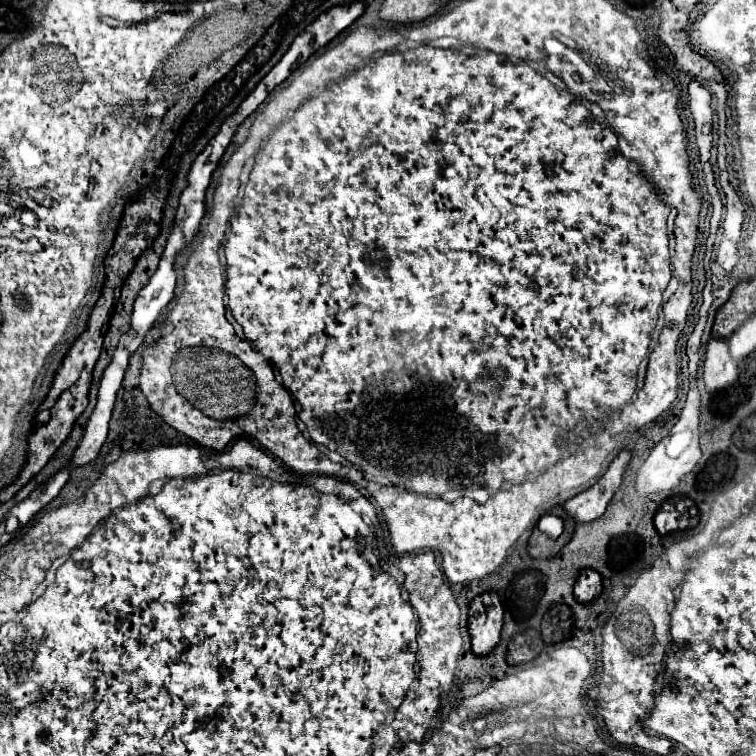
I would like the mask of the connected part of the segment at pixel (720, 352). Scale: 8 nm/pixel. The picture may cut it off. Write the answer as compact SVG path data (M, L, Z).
M710 339L704 361L704 383L708 391L718 391L736 381L736 361L728 351L726 339Z

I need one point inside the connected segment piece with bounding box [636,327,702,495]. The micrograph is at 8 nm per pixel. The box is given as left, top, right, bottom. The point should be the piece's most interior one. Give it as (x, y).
(675, 456)

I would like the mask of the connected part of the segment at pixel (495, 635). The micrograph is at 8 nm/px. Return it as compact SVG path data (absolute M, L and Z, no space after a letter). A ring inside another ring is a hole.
M496 591L482 593L470 601L468 633L472 637L472 651L486 655L498 641L502 629L502 603Z

